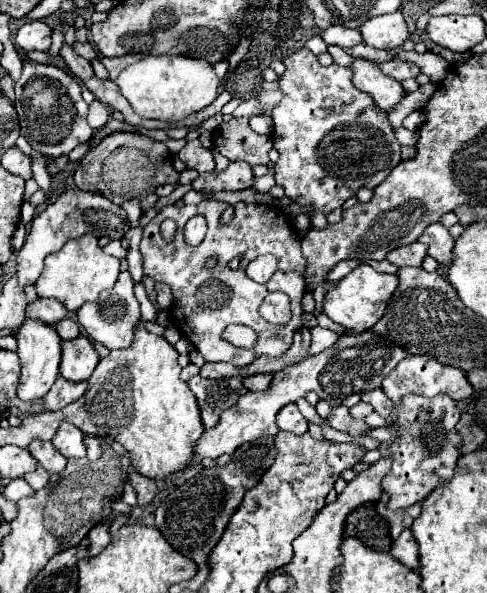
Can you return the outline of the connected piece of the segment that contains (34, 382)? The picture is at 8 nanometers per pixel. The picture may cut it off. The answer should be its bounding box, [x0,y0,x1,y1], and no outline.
[16,314,60,400]

